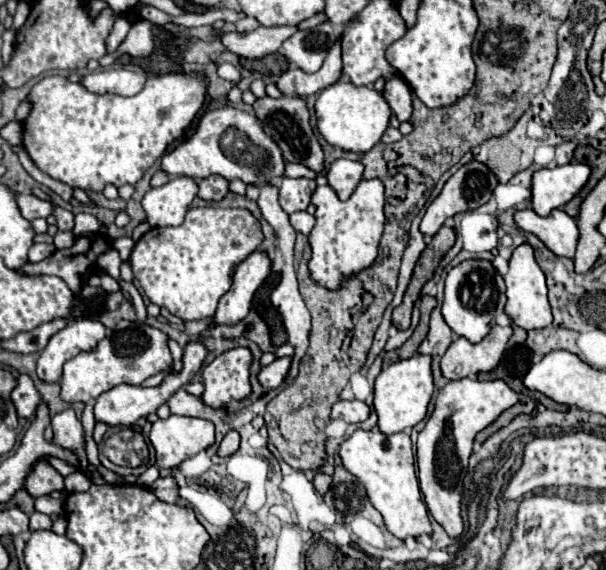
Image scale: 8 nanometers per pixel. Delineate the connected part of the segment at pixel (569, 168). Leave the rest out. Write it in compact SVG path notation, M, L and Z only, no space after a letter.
M570 162L552 170L542 168L532 176L532 208L538 216L548 216L554 208L564 208L586 184L590 166Z

